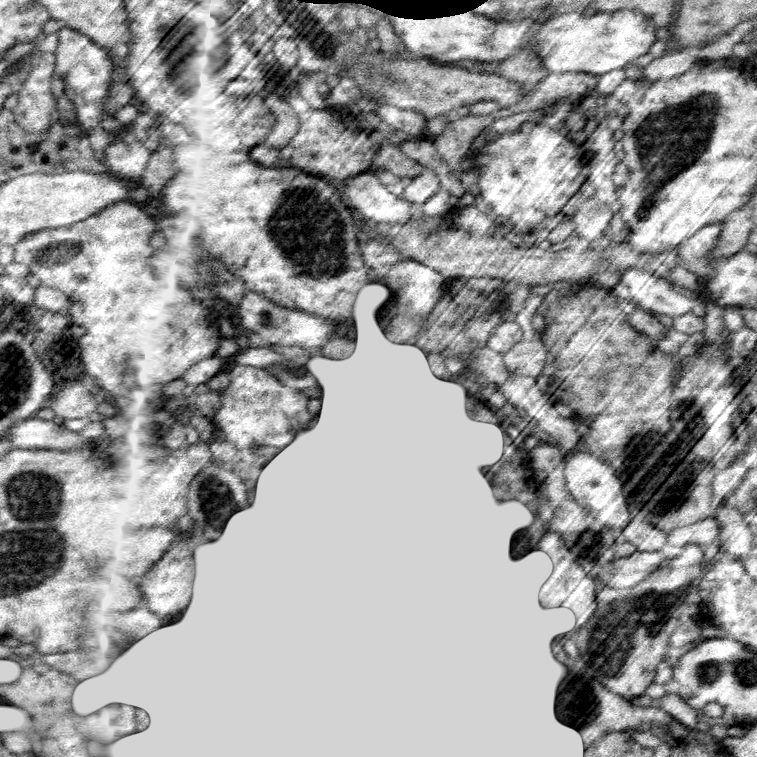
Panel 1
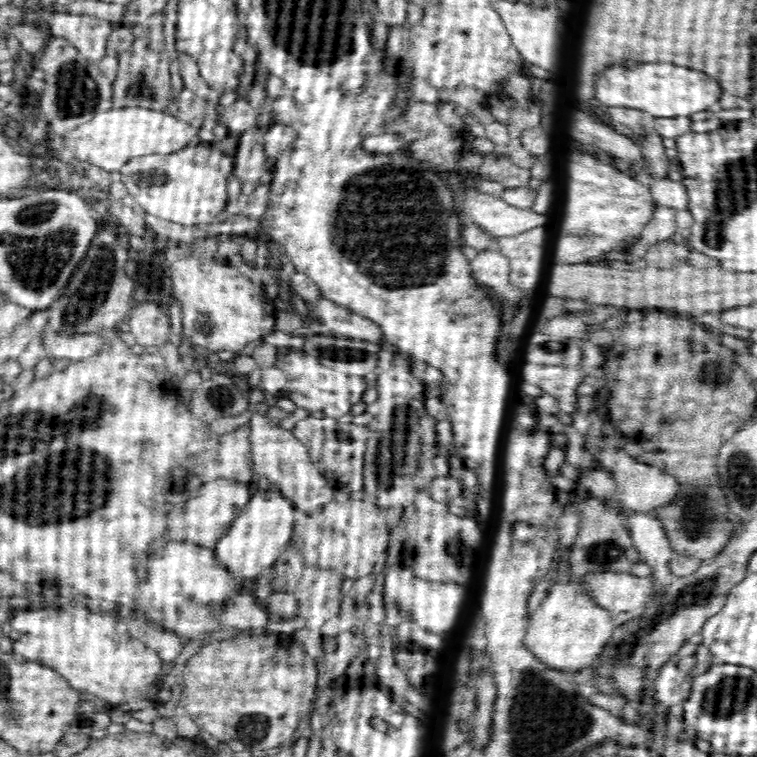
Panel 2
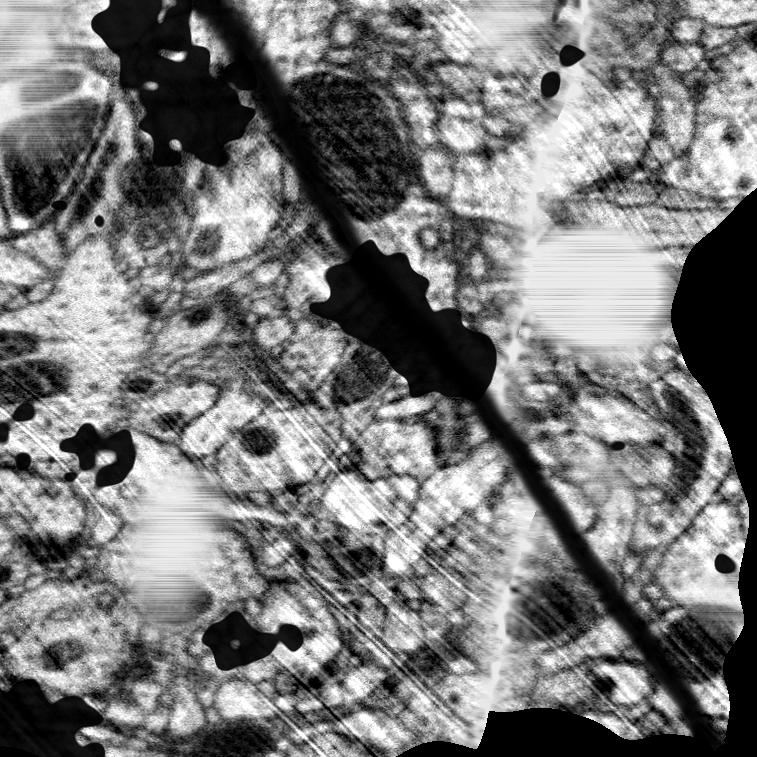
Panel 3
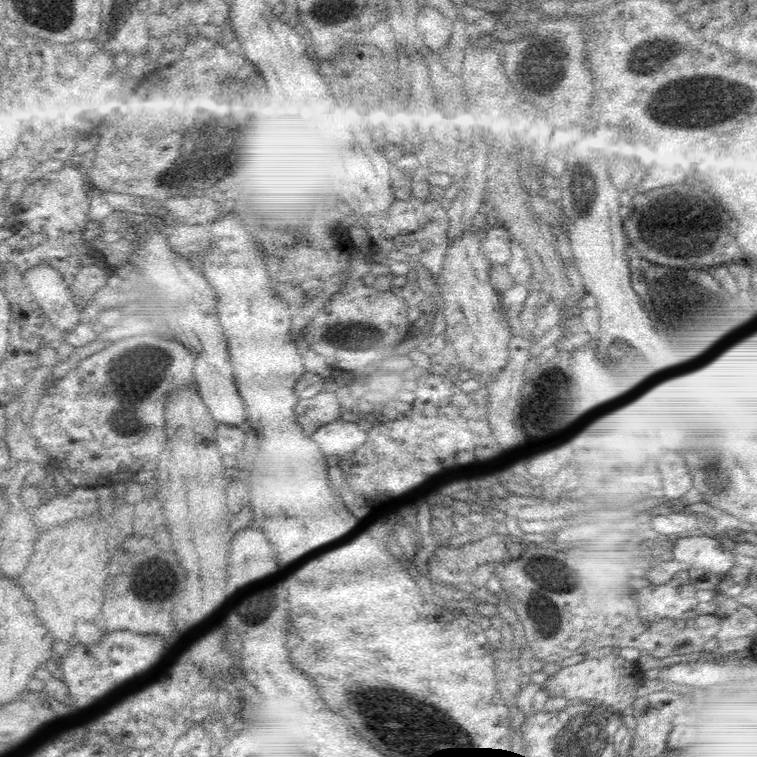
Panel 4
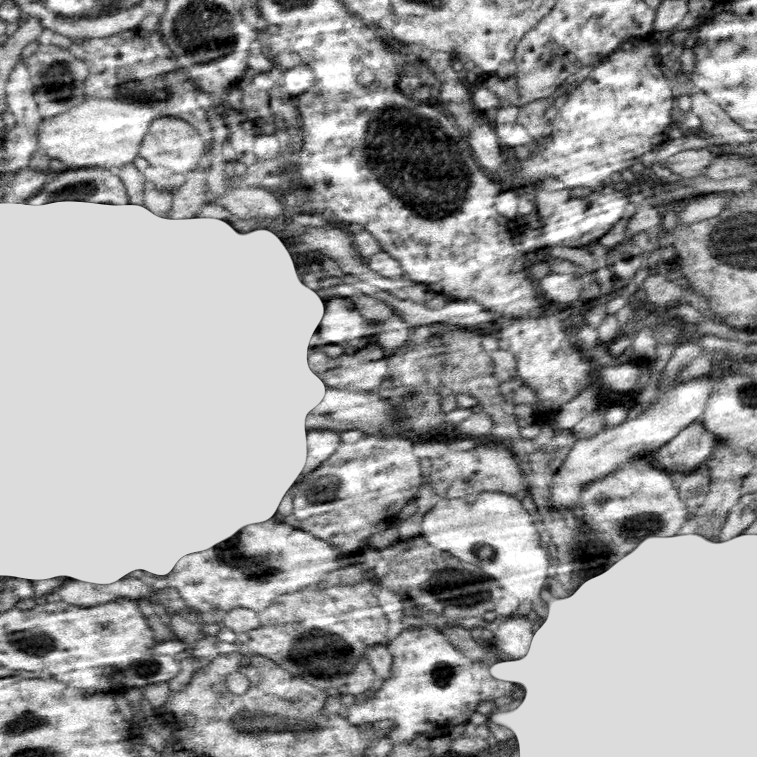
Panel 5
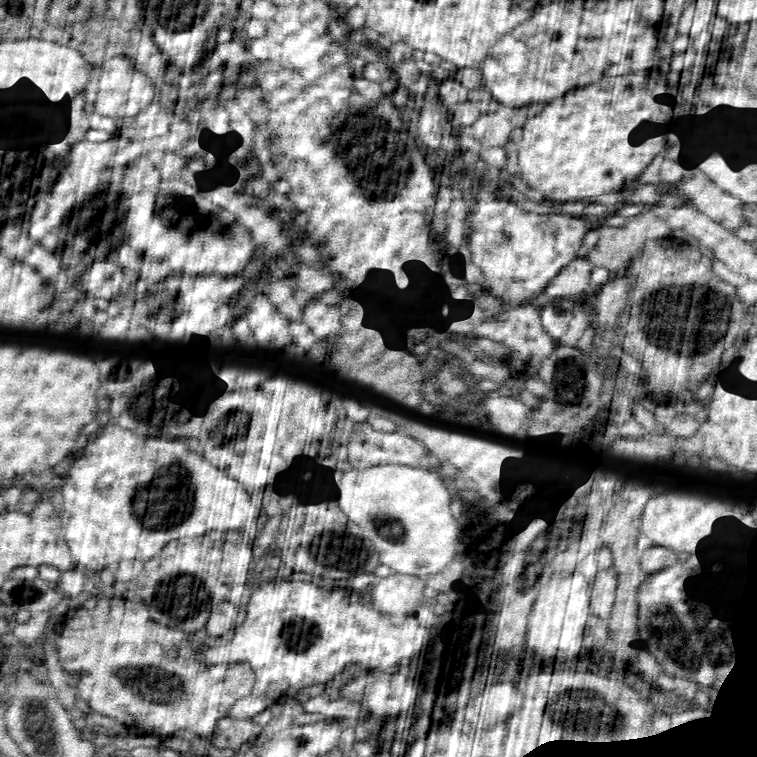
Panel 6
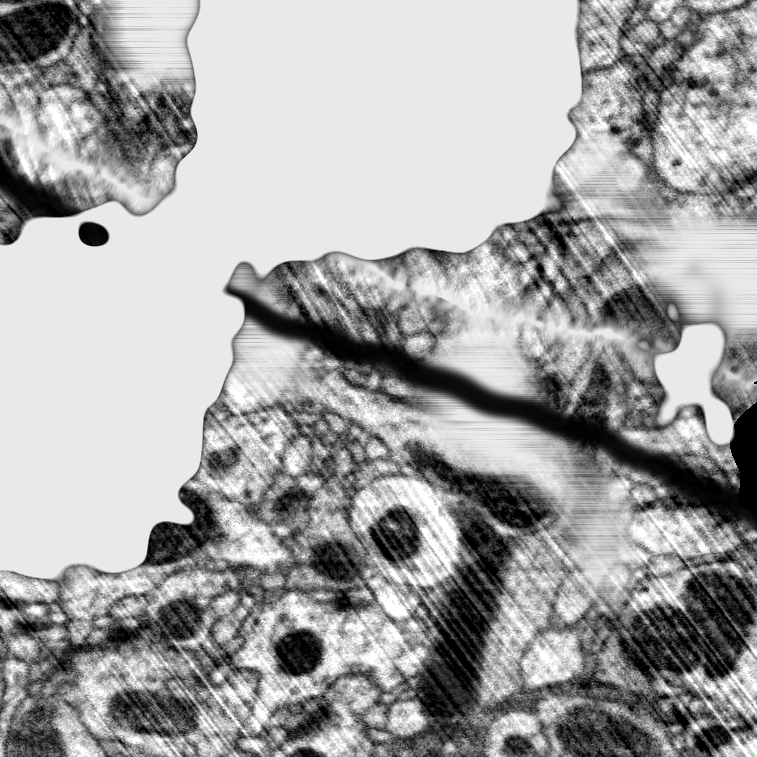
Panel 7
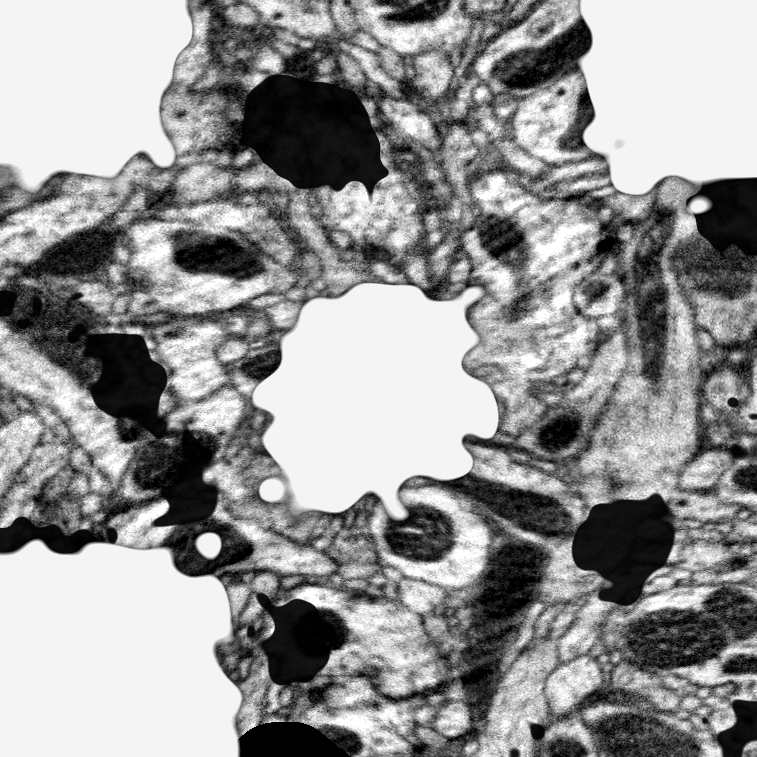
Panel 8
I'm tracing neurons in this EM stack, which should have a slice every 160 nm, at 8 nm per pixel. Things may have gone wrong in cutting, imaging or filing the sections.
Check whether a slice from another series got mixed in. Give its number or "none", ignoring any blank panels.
4

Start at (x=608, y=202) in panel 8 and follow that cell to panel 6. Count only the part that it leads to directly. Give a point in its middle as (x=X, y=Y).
(x=617, y=247)

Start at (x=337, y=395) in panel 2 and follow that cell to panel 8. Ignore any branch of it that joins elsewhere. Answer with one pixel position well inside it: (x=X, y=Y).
(x=286, y=316)

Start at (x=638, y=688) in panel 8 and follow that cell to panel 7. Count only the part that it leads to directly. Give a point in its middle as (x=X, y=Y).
(x=612, y=667)

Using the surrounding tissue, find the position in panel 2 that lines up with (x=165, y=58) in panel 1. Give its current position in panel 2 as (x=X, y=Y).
(x=283, y=10)

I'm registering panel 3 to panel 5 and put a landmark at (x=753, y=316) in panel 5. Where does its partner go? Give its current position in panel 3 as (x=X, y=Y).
(x=645, y=368)

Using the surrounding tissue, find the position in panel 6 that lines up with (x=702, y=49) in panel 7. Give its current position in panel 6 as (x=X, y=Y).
(x=746, y=54)

